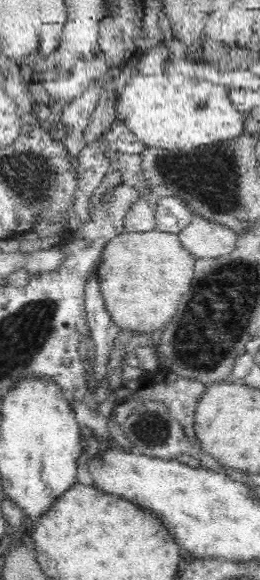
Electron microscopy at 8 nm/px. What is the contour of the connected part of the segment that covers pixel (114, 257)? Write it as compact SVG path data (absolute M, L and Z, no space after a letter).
M154 229L124 230L111 238L96 273L112 321L122 330L142 335L162 330L172 320L182 294L190 288L194 271L194 255L181 243L179 234Z

